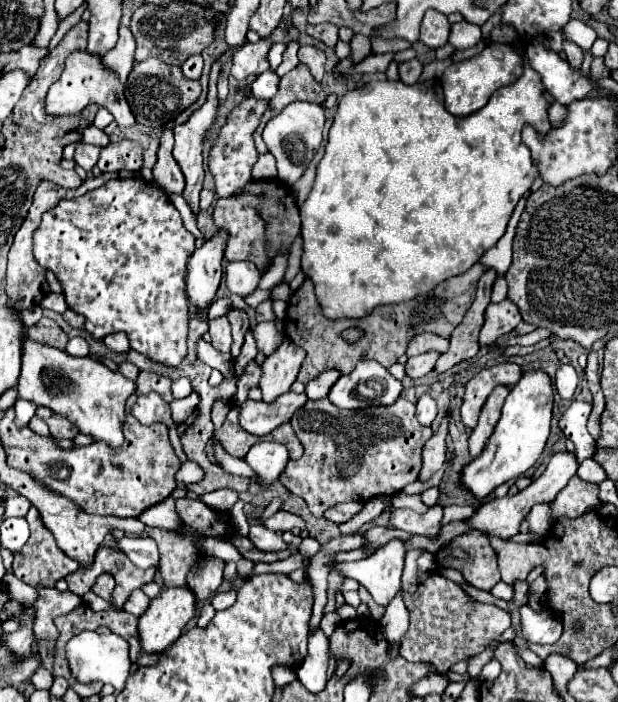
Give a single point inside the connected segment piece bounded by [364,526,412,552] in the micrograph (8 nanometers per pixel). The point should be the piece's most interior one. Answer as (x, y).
(376, 536)

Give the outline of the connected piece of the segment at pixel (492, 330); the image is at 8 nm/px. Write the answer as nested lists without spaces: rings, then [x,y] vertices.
[[[502,300],[500,304],[490,304],[486,308],[486,320],[480,330],[480,348],[496,342],[498,336],[512,332],[520,324],[520,310],[514,302]]]

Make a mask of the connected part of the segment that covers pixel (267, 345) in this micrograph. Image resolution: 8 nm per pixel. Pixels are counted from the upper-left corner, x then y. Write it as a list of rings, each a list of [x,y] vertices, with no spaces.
[[[262,322],[262,324],[258,324],[252,330],[252,334],[254,334],[254,340],[256,340],[258,352],[262,352],[264,356],[270,356],[272,350],[276,350],[282,344],[282,340],[284,340],[284,336],[276,330],[274,322]]]

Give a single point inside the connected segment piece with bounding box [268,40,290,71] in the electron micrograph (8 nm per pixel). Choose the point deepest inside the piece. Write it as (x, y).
(275, 55)

